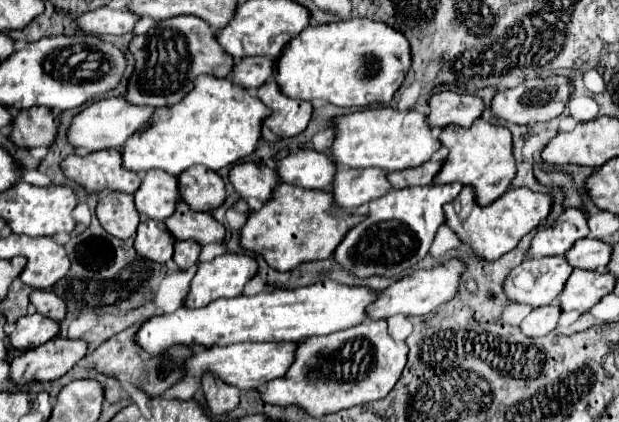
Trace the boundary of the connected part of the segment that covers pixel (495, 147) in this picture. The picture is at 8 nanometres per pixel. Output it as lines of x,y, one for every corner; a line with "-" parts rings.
476,119
472,127
464,129
460,125
448,125
442,135
440,143
450,149
444,167
436,175
434,183
454,183
460,181
462,185
472,185
476,191
476,201
480,205
488,205
496,201
506,189
510,187
516,175
516,161
512,155
512,133
504,125
494,125
484,119

